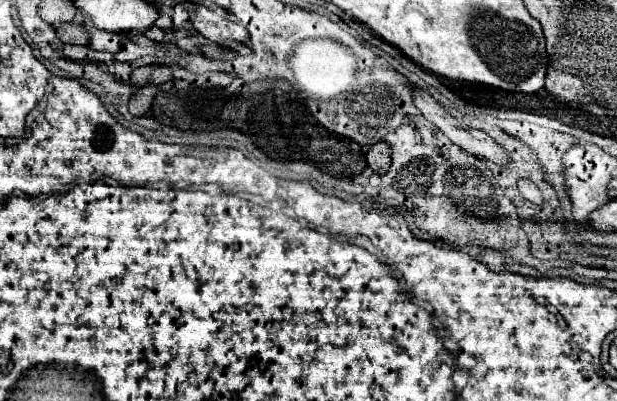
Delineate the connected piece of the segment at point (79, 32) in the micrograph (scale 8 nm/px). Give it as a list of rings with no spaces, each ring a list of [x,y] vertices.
[[[63,23],[63,25],[59,25],[57,27],[57,37],[63,43],[71,43],[71,45],[87,45],[89,43],[85,27],[77,25],[77,23]]]

